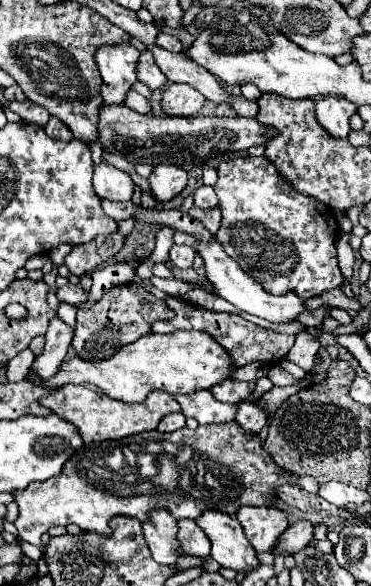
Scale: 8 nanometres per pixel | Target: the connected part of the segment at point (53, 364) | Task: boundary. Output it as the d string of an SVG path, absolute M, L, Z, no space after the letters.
M58 317L52 319L48 325L48 331L46 331L44 353L34 359L34 365L30 371L36 375L42 375L44 379L56 375L56 371L60 369L60 365L66 357L70 343L72 343L72 337L74 337L74 329L70 325L66 325Z

